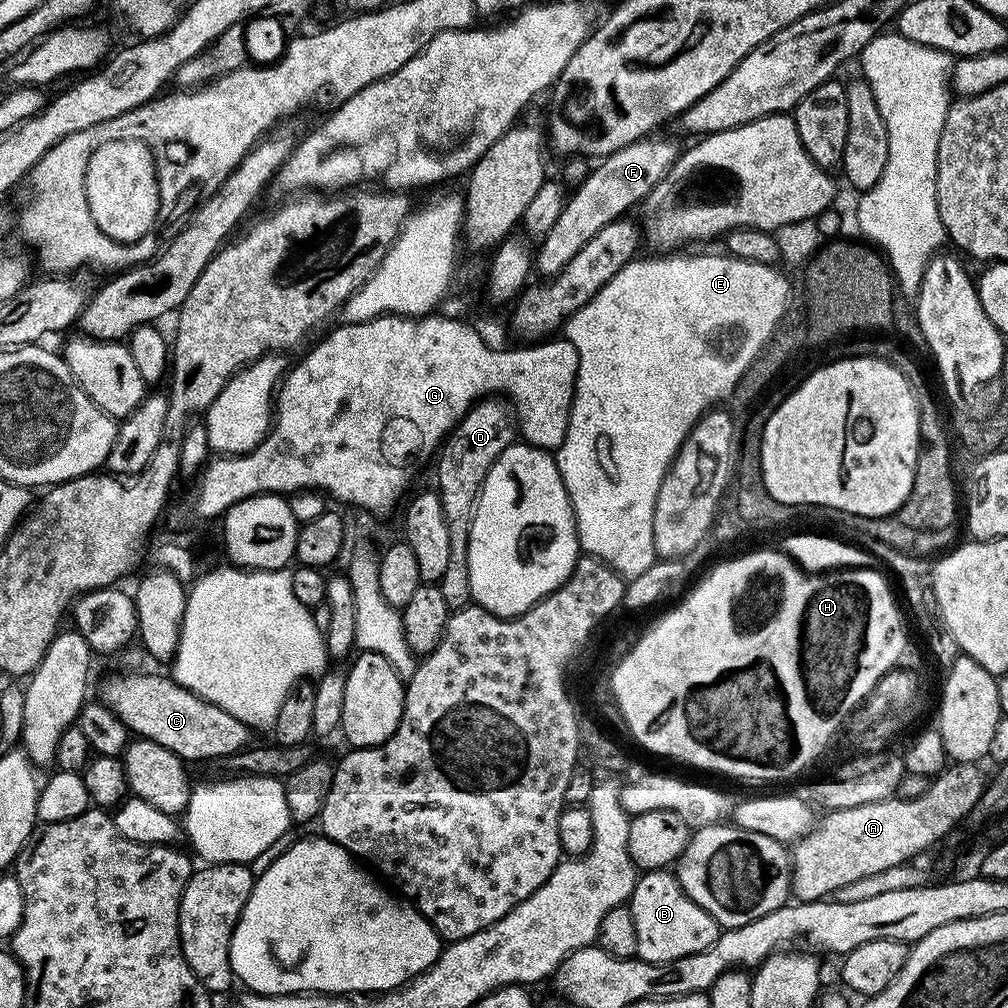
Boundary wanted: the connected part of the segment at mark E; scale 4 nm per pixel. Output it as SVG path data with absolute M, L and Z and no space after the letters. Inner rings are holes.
M652 254L649 260L637 258L631 260L626 267L618 270L598 294L573 314L566 322L566 338L578 350L578 374L576 375L576 393L570 410L570 426L566 426L566 438L562 446L555 449L556 468L562 474L562 482L566 486L566 494L572 503L572 513L576 519L576 536L580 539L580 547L587 555L596 556L602 562L620 573L625 578L631 578L649 570L658 560L654 546L654 530L658 513L656 503L662 500L660 487L662 478L666 478L672 459L680 452L684 439L690 434L692 427L704 417L705 412L715 409L719 400L724 400L735 393L744 376L744 371L751 366L756 355L768 345L769 338L779 326L780 319L789 311L788 280L771 264L759 264L756 261L740 260L736 256L680 256L684 254ZM727 328L737 328L740 331L740 341L733 352L719 352L712 339Z

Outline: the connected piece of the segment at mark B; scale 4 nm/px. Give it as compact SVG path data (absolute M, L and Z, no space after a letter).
M648 870L637 879L630 899L634 930L638 933L636 956L651 964L674 962L690 954L705 952L722 931L716 919L684 893L668 870Z

